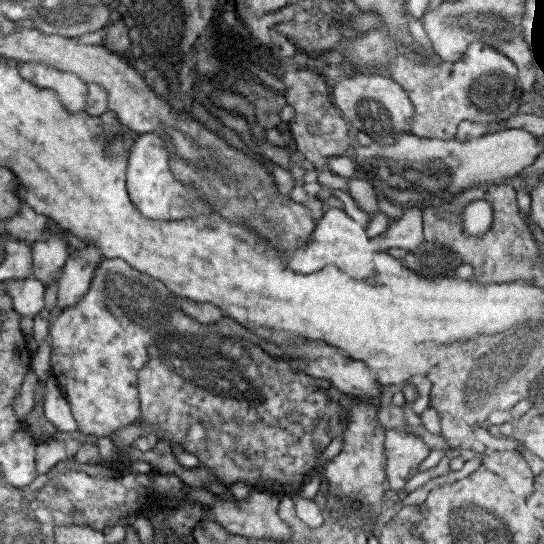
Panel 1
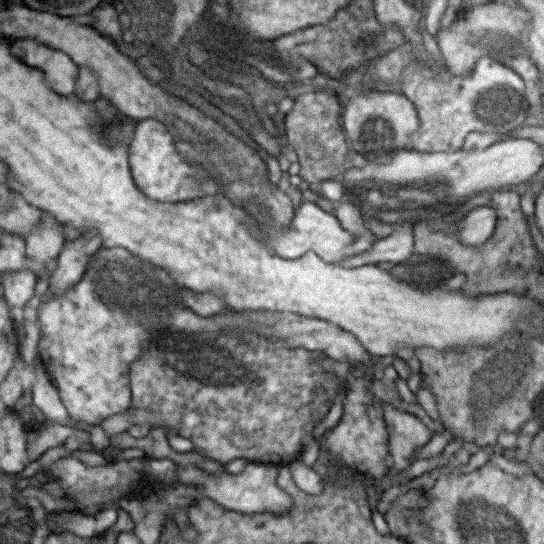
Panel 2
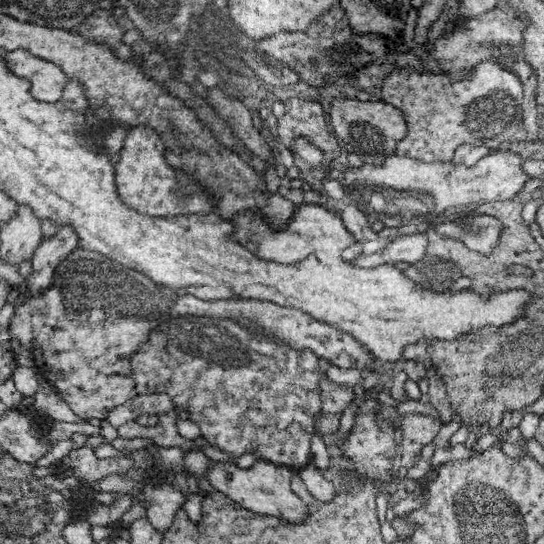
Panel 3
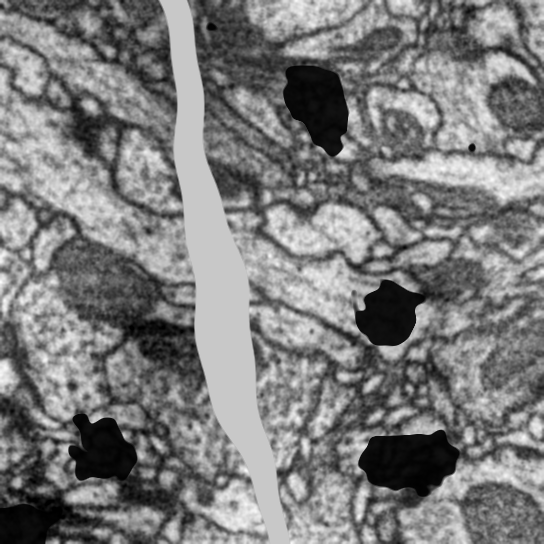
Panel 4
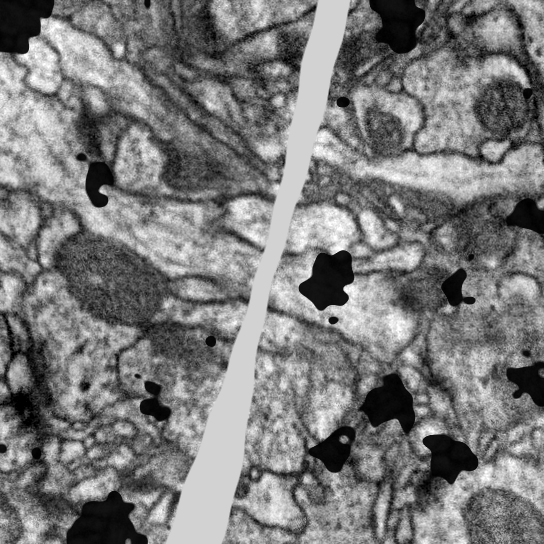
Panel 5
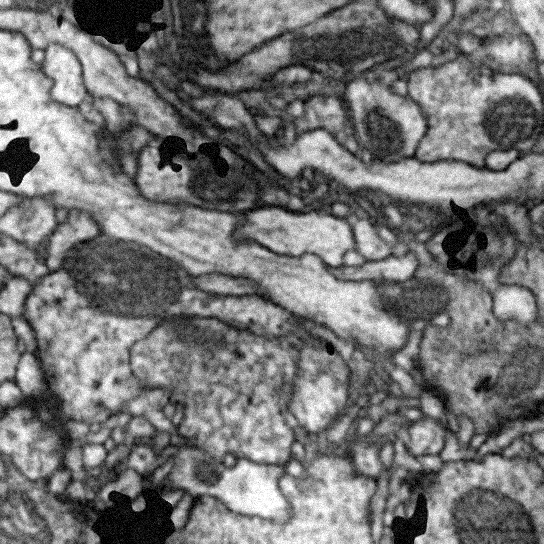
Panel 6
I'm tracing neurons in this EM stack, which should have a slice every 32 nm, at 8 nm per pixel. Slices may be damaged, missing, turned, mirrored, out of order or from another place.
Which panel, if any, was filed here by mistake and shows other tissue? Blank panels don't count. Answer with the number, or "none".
none

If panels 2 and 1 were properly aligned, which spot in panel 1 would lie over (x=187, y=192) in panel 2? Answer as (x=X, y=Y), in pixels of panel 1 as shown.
(x=178, y=211)

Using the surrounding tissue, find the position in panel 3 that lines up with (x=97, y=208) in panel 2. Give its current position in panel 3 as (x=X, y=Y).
(x=75, y=209)

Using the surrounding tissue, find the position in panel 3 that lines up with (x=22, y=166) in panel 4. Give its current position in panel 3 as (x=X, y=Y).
(x=32, y=171)

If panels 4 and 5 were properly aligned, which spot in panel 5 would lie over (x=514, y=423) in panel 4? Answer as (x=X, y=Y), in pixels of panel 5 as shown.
(x=517, y=436)

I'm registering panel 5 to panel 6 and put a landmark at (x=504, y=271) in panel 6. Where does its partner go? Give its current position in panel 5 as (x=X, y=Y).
(x=508, y=260)

